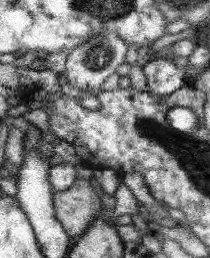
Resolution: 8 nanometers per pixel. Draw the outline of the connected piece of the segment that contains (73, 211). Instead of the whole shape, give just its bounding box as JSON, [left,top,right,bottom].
[56,180,104,236]

